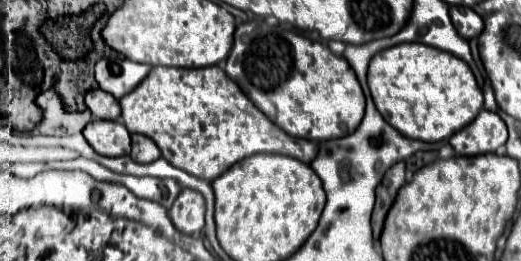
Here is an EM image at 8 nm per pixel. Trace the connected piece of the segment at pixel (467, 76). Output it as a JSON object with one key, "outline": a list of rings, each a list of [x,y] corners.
{"outline":[[[401,43],[379,51],[369,63],[367,85],[383,119],[409,139],[429,143],[449,139],[483,109],[483,93],[467,63],[421,43]]]}

